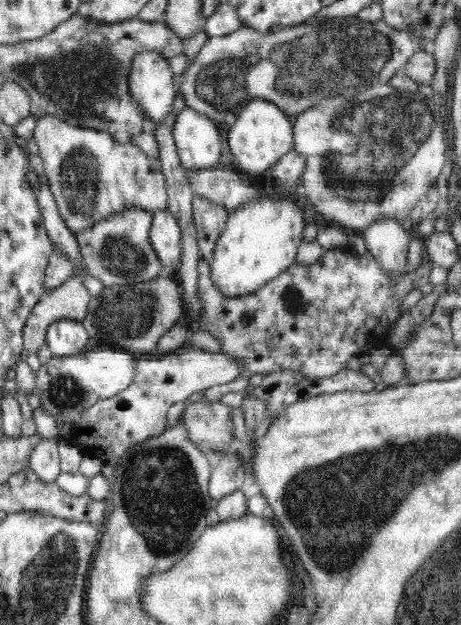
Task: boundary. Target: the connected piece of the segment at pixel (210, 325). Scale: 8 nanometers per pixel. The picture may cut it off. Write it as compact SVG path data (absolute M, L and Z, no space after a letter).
M341 247L323 252L320 259L312 265L302 265L295 261L284 273L264 283L258 291L251 294L224 296L222 290L218 290L211 279L210 261L200 257L197 265L197 299L203 303L203 308L199 313L199 320L193 322L189 322L186 309L187 328L204 331L215 337L220 342L221 352L241 363L241 378L250 378L256 373L265 375L280 370L292 370L310 379L336 375L338 371L346 368L349 359L358 358L361 353L378 347L380 341L387 339L390 327L399 318L402 301L412 289L429 282L432 269L435 267L434 262L428 261L424 256L416 271L404 273L400 279L394 280L376 262L368 247L361 256Z

